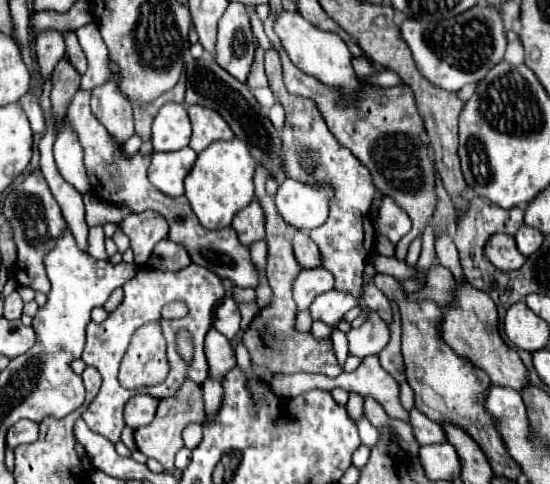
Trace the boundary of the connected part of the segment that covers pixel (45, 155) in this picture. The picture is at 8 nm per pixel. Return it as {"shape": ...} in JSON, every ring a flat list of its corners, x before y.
{"shape":[[46,128,46,134,38,146,40,148,40,170,48,182,54,198,58,200,58,204,62,208,62,214,74,234,78,248,82,252,88,252,88,224,84,220,84,202,82,202,80,192,60,176,60,172,54,164,54,156,52,156,54,140,56,140,54,128]]}

